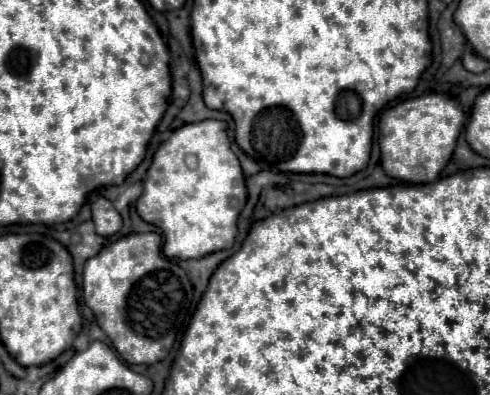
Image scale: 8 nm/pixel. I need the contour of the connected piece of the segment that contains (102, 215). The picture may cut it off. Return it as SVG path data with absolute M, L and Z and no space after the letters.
M98 197L92 203L92 221L96 225L96 233L102 235L102 237L110 237L110 235L114 235L114 233L118 233L122 229L120 213L104 197Z

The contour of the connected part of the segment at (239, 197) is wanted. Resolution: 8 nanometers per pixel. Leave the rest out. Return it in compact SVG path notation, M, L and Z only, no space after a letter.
M206 119L198 123L188 123L176 129L166 143L158 147L150 169L144 179L144 193L136 201L138 215L146 221L162 229L164 233L164 255L176 259L200 259L208 253L230 249L236 239L236 221L246 203L246 185L244 173L238 157L230 149L230 141L226 135L228 125L224 121Z

